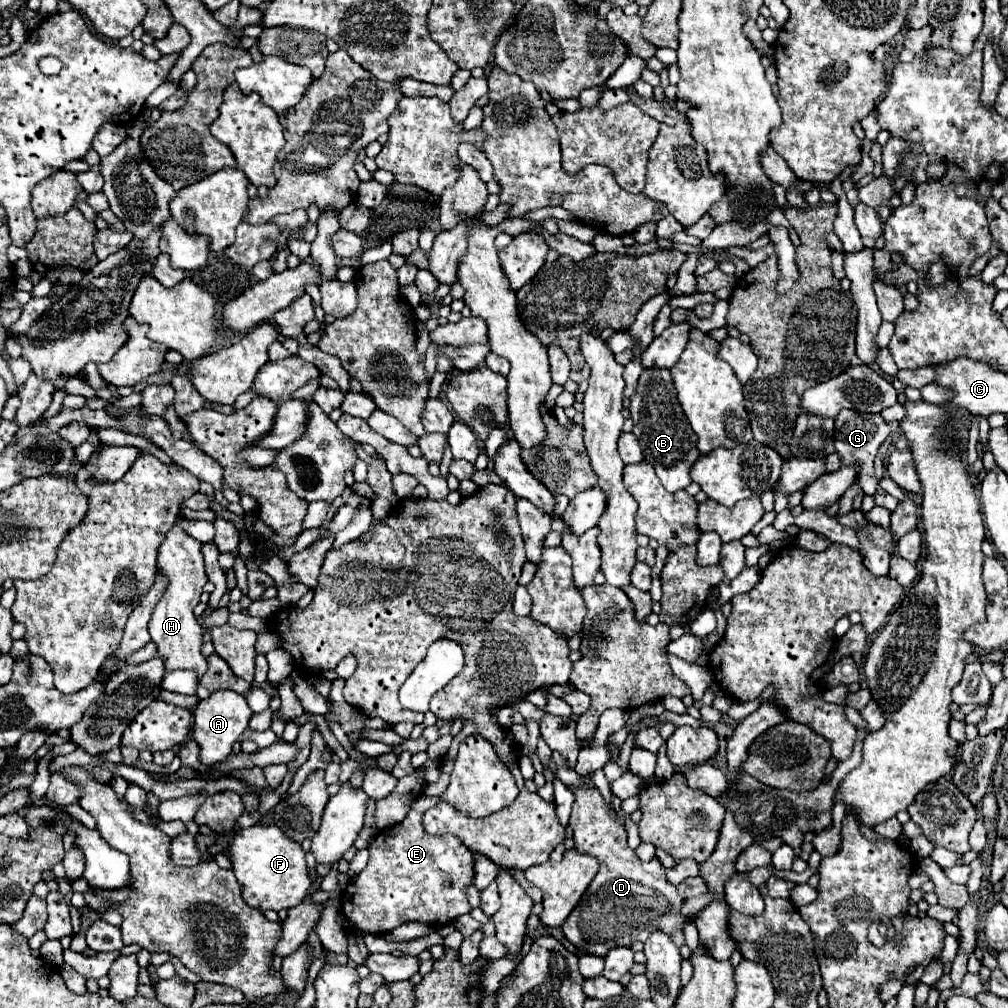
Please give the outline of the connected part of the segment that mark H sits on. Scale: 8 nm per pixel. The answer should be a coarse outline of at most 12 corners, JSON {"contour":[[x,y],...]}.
{"contour":[[177,524],[159,548],[169,586],[149,620],[165,670],[201,678],[201,542]]}

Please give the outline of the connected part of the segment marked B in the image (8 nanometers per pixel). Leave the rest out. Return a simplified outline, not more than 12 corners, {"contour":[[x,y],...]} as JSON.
{"contour":[[667,368],[643,370],[633,434],[669,492],[701,452]]}

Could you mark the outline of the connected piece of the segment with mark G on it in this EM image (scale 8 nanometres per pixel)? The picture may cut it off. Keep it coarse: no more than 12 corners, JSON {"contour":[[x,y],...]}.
{"contour":[[853,410],[835,418],[835,448],[843,466],[859,462],[857,484],[875,494],[873,458],[895,434],[879,414]]}

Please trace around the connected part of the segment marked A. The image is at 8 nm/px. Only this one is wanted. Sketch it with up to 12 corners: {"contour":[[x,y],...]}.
{"contour":[[231,690],[193,710],[201,764],[215,764],[247,728],[253,710]]}

